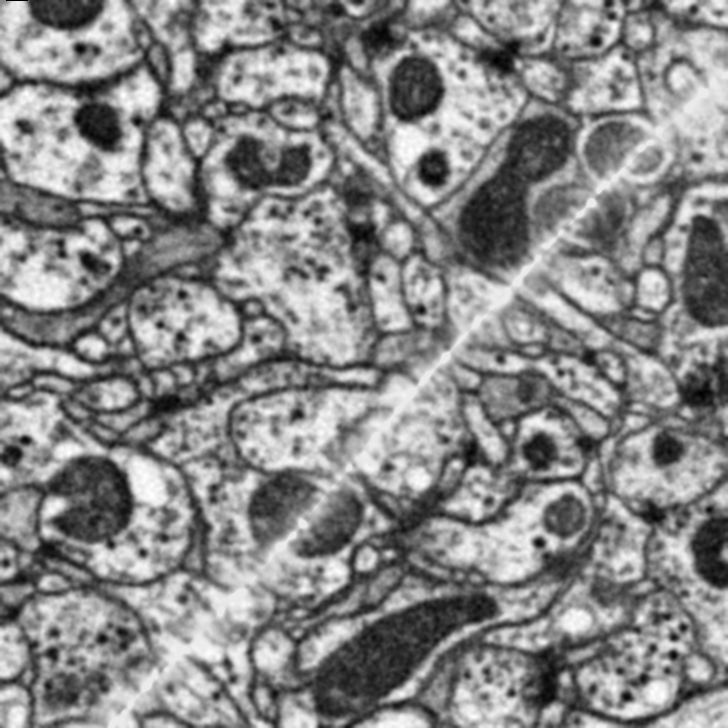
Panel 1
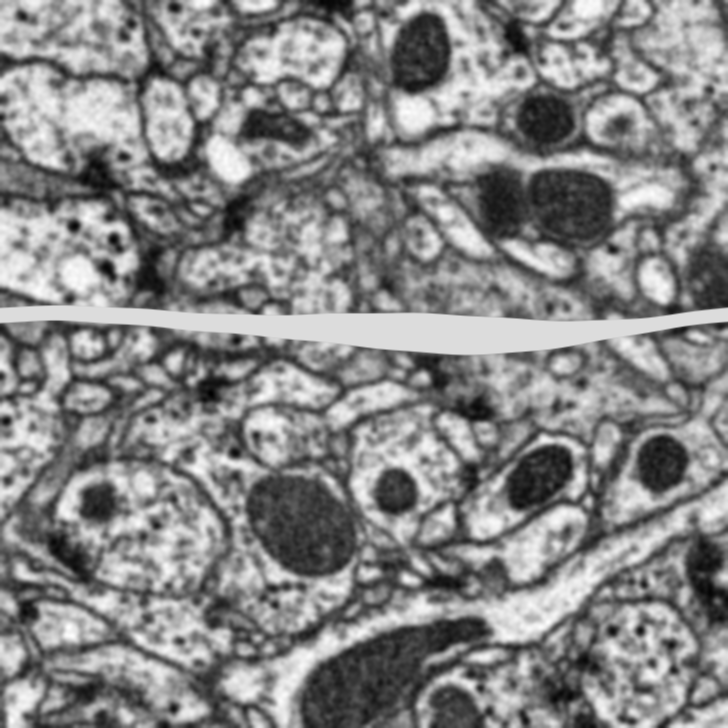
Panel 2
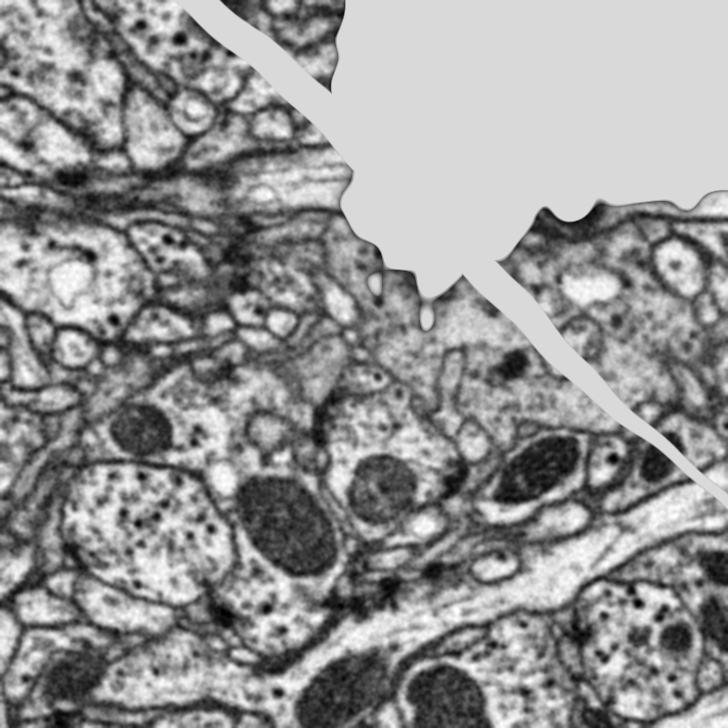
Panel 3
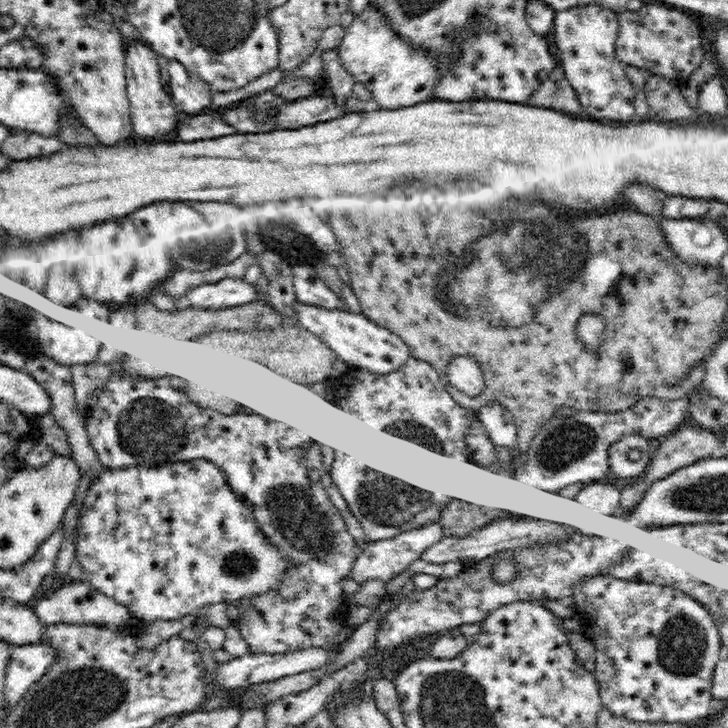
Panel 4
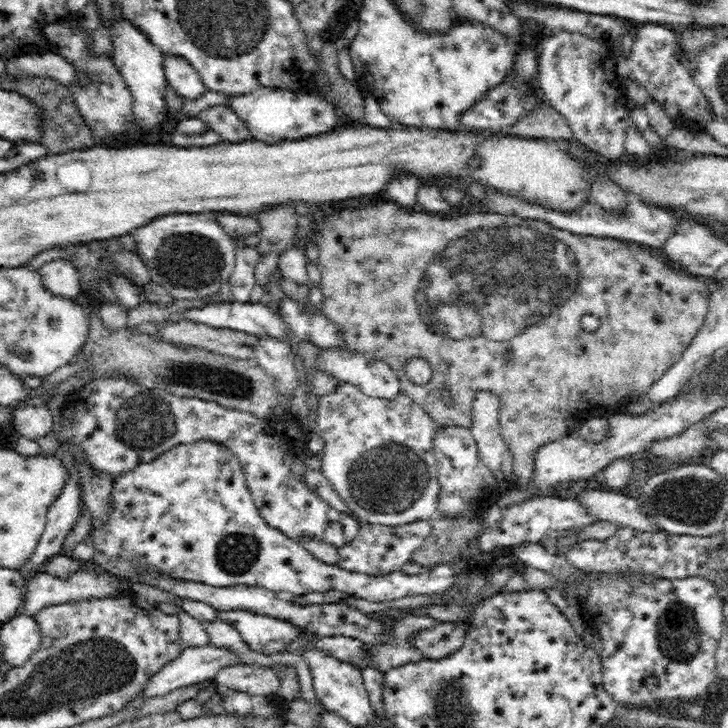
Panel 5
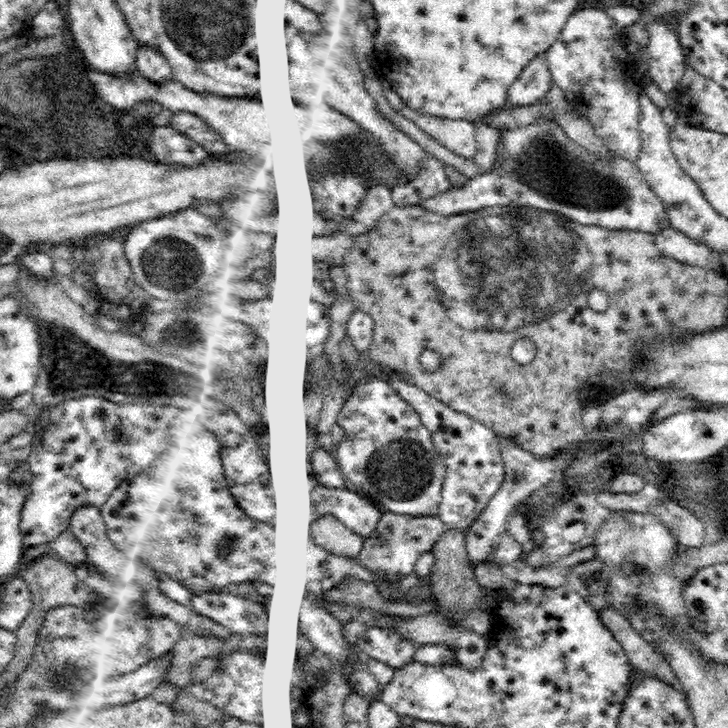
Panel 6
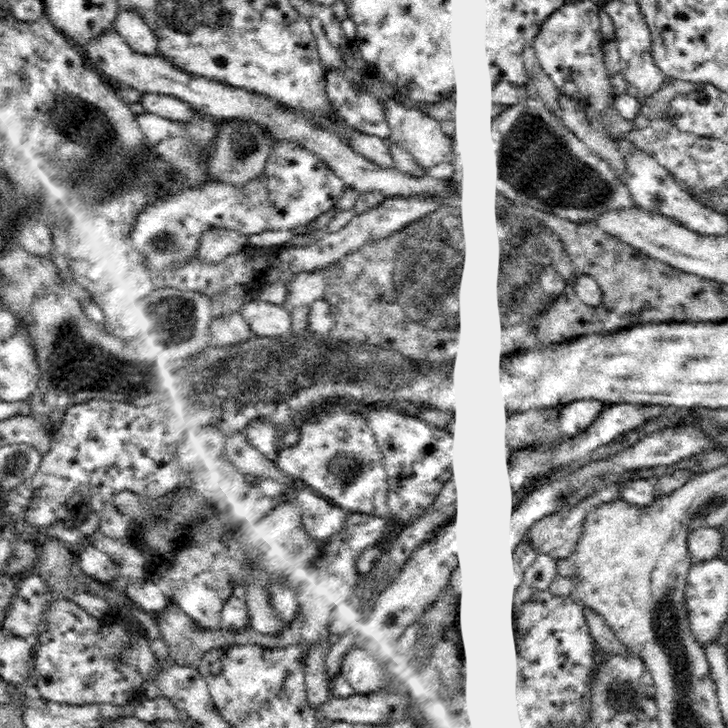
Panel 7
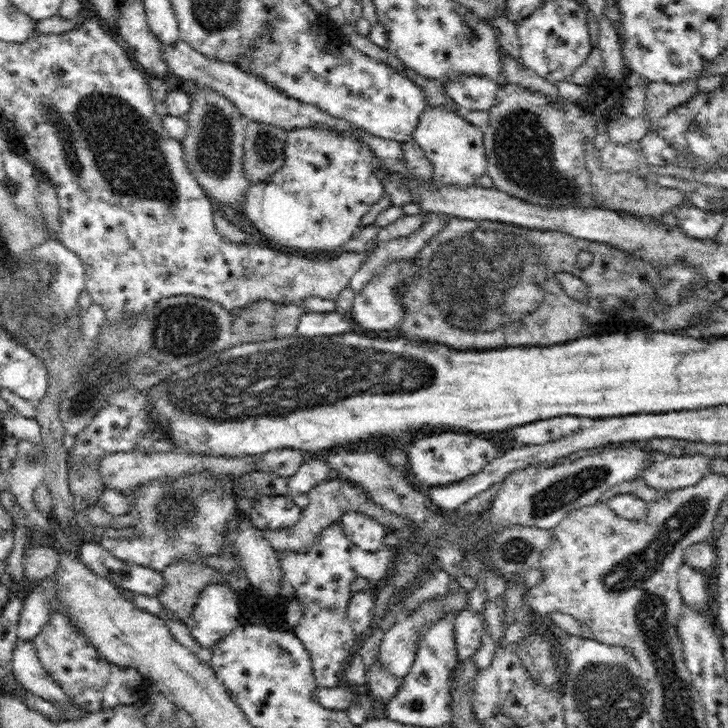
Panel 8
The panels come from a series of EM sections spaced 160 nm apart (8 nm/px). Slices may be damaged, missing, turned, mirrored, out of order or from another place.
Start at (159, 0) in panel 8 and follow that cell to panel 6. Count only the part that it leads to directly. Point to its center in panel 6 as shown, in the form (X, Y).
(151, 63)

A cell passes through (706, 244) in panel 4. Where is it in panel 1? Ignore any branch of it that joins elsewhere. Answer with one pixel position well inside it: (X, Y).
(653, 290)

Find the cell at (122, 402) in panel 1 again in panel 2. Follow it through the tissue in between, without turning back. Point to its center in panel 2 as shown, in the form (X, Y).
(86, 398)

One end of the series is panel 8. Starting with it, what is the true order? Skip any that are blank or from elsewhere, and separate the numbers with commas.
8, 7, 6, 5, 4, 3, 2, 1

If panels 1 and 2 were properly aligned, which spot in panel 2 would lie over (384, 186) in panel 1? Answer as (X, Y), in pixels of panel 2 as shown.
(390, 164)

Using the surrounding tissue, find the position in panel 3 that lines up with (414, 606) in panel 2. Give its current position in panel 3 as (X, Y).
(405, 600)

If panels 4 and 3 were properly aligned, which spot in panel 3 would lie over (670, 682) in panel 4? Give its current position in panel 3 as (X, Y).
(662, 675)

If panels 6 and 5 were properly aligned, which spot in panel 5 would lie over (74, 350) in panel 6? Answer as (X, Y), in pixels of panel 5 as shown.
(93, 342)

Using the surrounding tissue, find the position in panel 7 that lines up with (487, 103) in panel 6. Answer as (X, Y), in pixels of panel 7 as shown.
(449, 104)

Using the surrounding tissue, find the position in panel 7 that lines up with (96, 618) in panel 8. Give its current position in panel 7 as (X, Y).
(85, 626)

